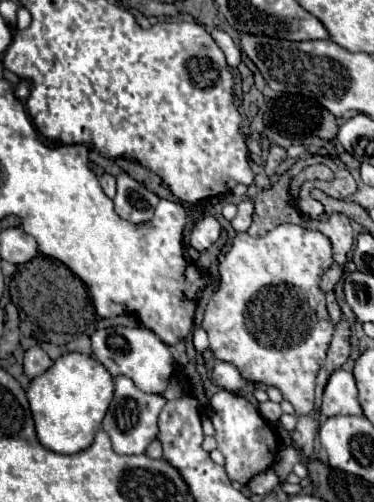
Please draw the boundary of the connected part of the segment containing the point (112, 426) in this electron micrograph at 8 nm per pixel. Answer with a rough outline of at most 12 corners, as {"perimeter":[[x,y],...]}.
{"perimeter":[[115,378],[103,418],[117,454],[143,454],[157,438],[165,398]]}

